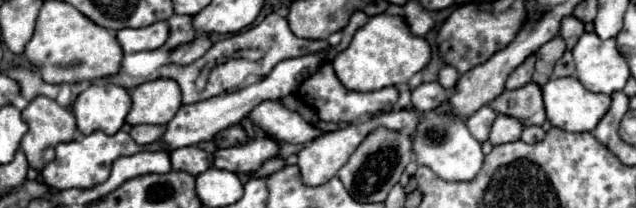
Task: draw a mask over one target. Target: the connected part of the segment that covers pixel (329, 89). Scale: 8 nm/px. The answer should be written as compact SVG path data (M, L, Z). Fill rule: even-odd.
M325 62L319 66L319 70L309 76L297 90L297 94L311 106L317 110L319 118L323 122L333 122L333 124L339 124L339 122L355 122L359 120L361 116L365 114L377 114L381 112L381 108L385 104L393 104L399 96L397 88L391 86L391 88L381 88L381 90L375 90L375 92L353 92L353 90L347 90L341 80L337 78L331 62Z

